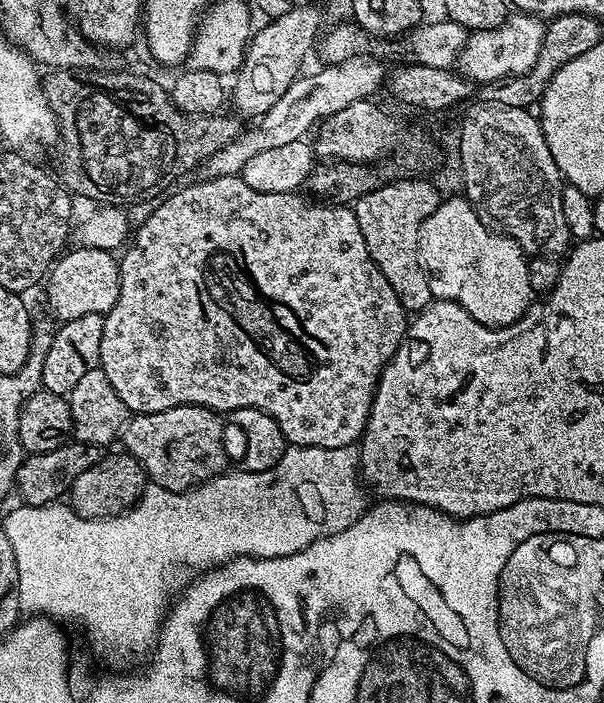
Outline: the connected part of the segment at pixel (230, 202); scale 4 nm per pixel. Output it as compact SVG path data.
M239 175L200 178L197 184L175 192L168 194L173 196L165 195L159 201L161 204L145 218L144 225L137 232L135 229L130 243L123 249L124 256L119 257L118 302L114 302L112 309L104 316L98 365L106 378L110 378L110 386L114 386L118 398L122 398L132 414L170 410L183 404L197 404L221 414L231 414L239 408L257 408L270 414L270 418L278 422L289 445L297 448L347 448L355 445L364 434L376 393L376 381L383 374L384 367L391 362L410 323L402 302L398 302L398 294L394 294L390 282L386 282L386 276L370 258L369 247L366 246L355 211L349 205L321 202L310 199L307 195L300 196L299 191L254 190L246 186Z

